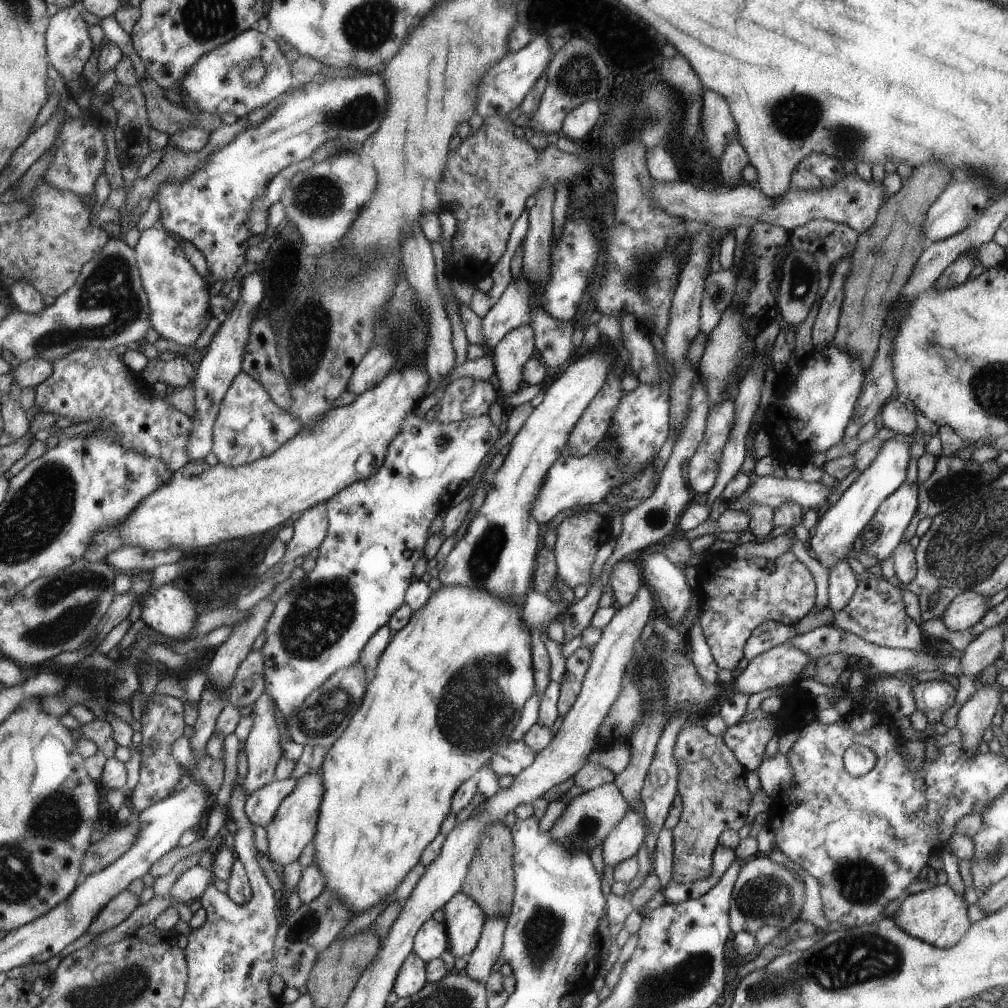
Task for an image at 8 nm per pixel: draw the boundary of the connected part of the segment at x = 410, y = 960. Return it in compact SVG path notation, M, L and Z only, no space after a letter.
M413 950L401 963L392 988L398 997L411 996L419 992L420 988L423 988L423 985L426 983L425 963Z

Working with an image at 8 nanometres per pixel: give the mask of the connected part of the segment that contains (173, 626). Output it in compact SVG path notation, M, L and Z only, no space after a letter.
M171 583L141 594L139 606L145 625L173 640L187 640L196 626L195 602Z

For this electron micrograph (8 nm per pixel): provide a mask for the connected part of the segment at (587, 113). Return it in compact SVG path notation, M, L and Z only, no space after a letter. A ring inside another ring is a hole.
M587 101L575 107L564 120L562 131L559 135L576 143L597 125L599 118L599 104Z

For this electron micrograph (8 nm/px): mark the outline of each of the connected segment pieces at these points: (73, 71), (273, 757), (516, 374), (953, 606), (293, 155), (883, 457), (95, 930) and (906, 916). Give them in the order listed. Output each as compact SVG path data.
M78 5L59 10L50 18L47 50L50 64L64 82L77 80L93 56L89 24L83 20Z
M263 691L254 702L252 711L252 728L251 732L244 740L243 750L247 756L247 770L243 781L246 796L253 792L256 788L270 783L274 779L273 770L275 764L281 758L281 747L279 747L279 720L273 715L273 708L276 708L274 700Z
M529 324L512 328L492 348L490 354L495 368L493 374L505 397L521 390L523 363L536 355L535 350L534 329Z
M963 591L951 599L939 619L952 631L971 628L988 611L987 599L982 594Z
M363 74L363 76L351 76L351 78L315 78L313 81L309 81L304 85L299 85L293 88L291 94L281 103L279 108L274 109L274 111L270 113L266 119L260 121L258 125L250 125L242 131L239 131L231 142L226 143L226 145L218 151L211 153L204 165L200 169L196 169L190 177L187 177L177 185L173 183L164 183L156 189L151 200L153 199L159 203L159 220L162 224L161 228L170 234L177 234L181 239L191 242L191 244L201 252L208 265L208 278L210 279L208 285L211 281L217 279L233 280L235 270L239 268L239 264L244 264L245 262L245 258L243 258L245 248L247 248L247 246L245 246L245 240L247 240L251 234L243 222L245 222L245 214L247 214L247 210L249 210L251 200L256 196L263 197L265 195L267 185L279 170L291 163L299 162L299 160L304 158L309 158L311 152L325 142L325 140L335 140L335 138L337 138L337 140L349 140L349 142L363 142L367 136L371 136L371 134L379 128L379 124L381 124L381 120L383 120L383 112L385 112L385 102L387 102L387 100L385 100L385 88L383 88L383 80L381 80L379 74Z
M895 433L893 438L881 440L878 453L869 466L862 470L840 498L833 505L823 507L818 514L813 536L807 541L821 566L828 568L837 564L849 552L851 546L856 548L858 532L870 521L881 501L893 492L905 480L905 470L909 462L908 435Z
M123 891L118 894L95 919L95 922L88 928L88 932L95 936L107 932L116 926L119 926L124 920L127 920L138 904L138 897L131 891Z
M947 883L937 886L927 885L926 887L921 887L916 890L916 893L910 894L909 892L907 896L904 896L902 899L902 904L894 915L891 914L891 918L896 922L896 925L900 929L903 929L908 935L917 937L920 941L925 941L927 944L935 945L940 949L953 947L970 928L969 924L971 924L971 922L967 920L967 904L965 904L965 900L961 898L961 894L955 894Z

